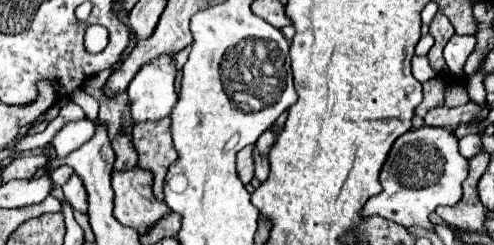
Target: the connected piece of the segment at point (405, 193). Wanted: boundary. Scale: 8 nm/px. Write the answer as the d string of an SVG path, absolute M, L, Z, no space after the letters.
M423 126L399 136L381 170L383 190L369 198L363 206L363 216L383 216L405 228L421 226L431 228L429 214L437 206L455 206L461 198L461 184L469 174L469 162L461 156L457 138L445 128Z

